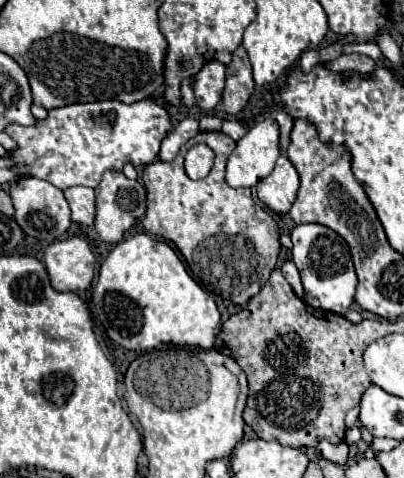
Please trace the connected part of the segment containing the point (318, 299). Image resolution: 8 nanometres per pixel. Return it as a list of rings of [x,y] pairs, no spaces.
[[[301,224],[291,232],[293,262],[301,274],[303,298],[311,308],[345,316],[355,300],[357,274],[349,254],[349,246],[341,236],[321,224]]]

